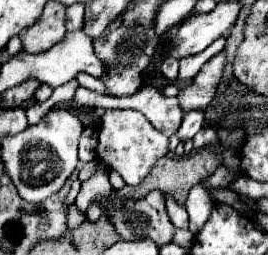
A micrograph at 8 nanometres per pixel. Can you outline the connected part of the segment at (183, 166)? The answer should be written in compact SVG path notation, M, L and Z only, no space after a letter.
M202 149L196 155L184 155L180 159L162 157L158 159L152 173L146 177L142 185L126 187L118 191L118 195L130 197L130 199L142 199L146 197L146 185L148 185L148 193L152 189L160 189L164 195L172 195L178 201L178 205L184 205L188 191L196 183L206 179L210 173L214 173L218 165L220 165L220 159L210 149Z

